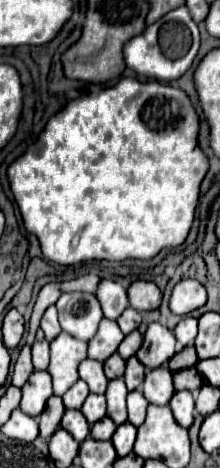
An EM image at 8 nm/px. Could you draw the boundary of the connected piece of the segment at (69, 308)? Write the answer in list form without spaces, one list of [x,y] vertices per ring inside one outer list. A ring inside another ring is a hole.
[[[62,293],[58,303],[58,319],[62,331],[76,339],[92,339],[102,319],[102,309],[92,293]]]

